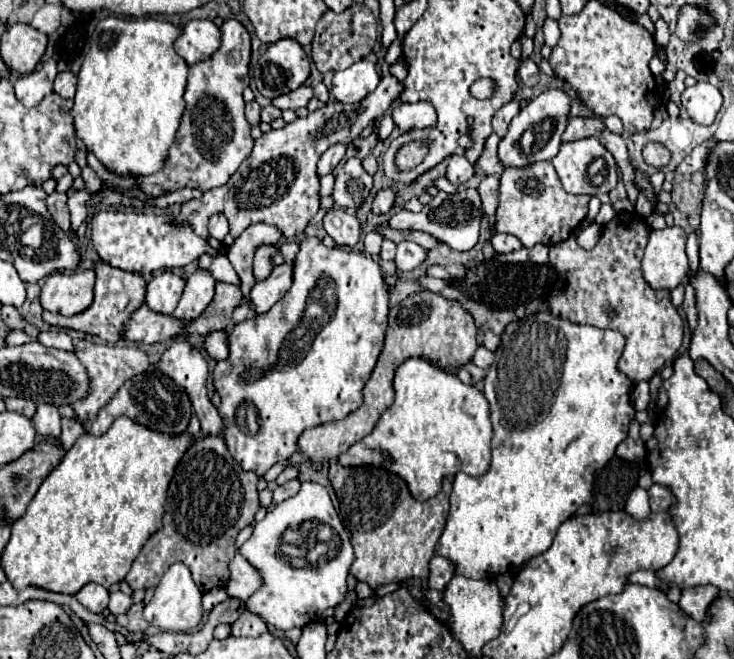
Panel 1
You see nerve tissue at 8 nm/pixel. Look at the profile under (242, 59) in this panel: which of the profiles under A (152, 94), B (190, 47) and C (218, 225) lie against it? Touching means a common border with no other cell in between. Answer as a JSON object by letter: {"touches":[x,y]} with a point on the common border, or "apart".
{"A":{"touches":[177,129]},"B":{"touches":[214,52]},"C":"apart"}

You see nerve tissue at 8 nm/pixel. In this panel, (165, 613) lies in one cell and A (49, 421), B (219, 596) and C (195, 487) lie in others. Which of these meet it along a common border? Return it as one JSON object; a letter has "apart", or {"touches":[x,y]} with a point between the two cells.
{"A":"apart","B":{"touches":[201,603]},"C":{"touches":[187,568]}}

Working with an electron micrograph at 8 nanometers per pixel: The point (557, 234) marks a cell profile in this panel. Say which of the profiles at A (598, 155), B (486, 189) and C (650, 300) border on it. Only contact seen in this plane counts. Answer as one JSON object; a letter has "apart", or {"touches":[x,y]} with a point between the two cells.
{"A":{"touches":[562,184]},"B":{"touches":[497,205]},"C":{"touches":[561,240]}}

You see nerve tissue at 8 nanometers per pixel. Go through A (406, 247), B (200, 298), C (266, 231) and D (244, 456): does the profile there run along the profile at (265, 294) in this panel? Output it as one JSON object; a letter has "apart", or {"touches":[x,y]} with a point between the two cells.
{"A":"apart","B":"apart","C":{"touches":[251,289]},"D":{"touches":[282,296]}}

